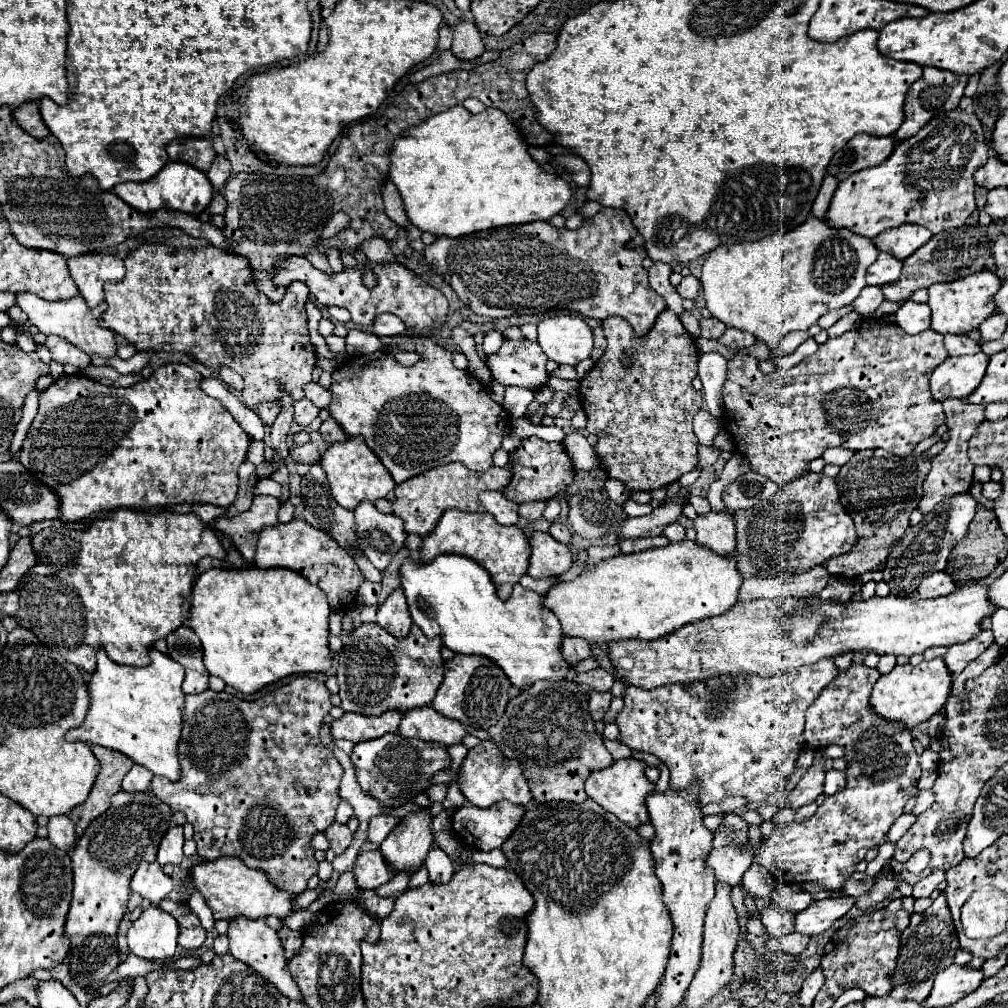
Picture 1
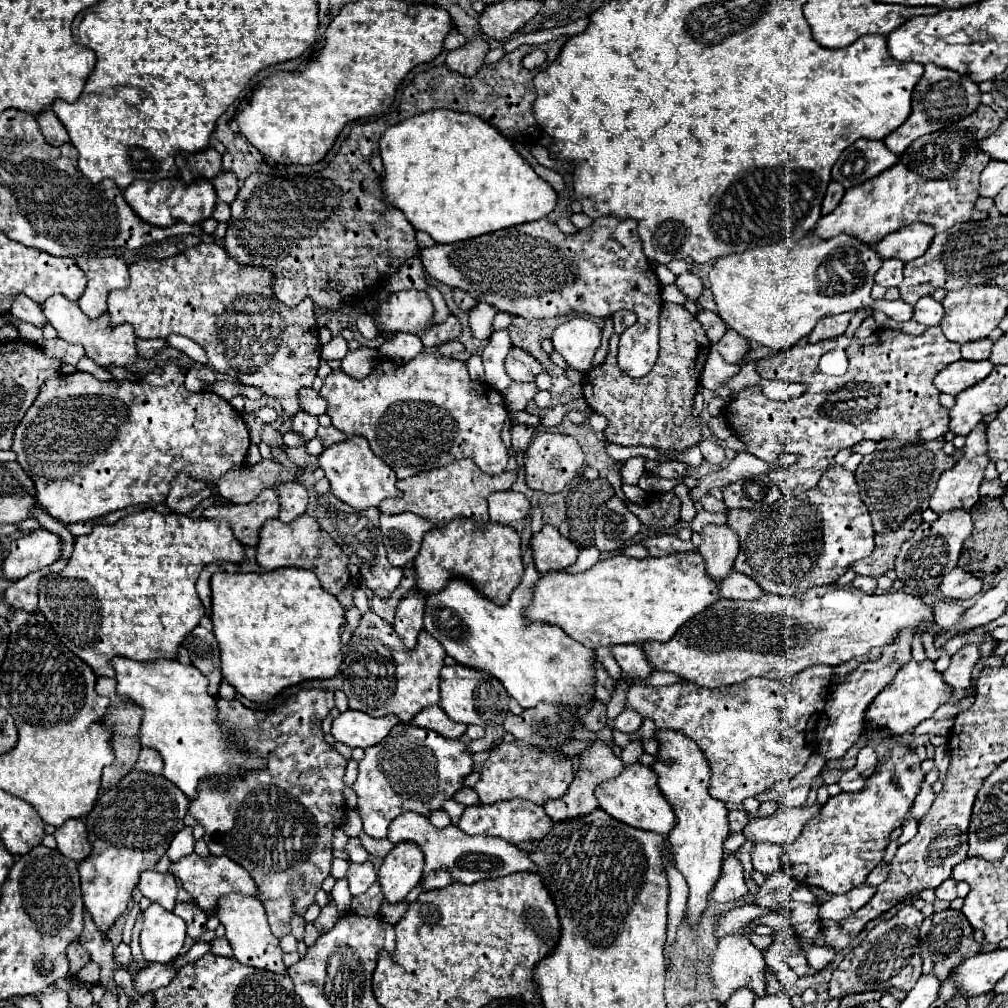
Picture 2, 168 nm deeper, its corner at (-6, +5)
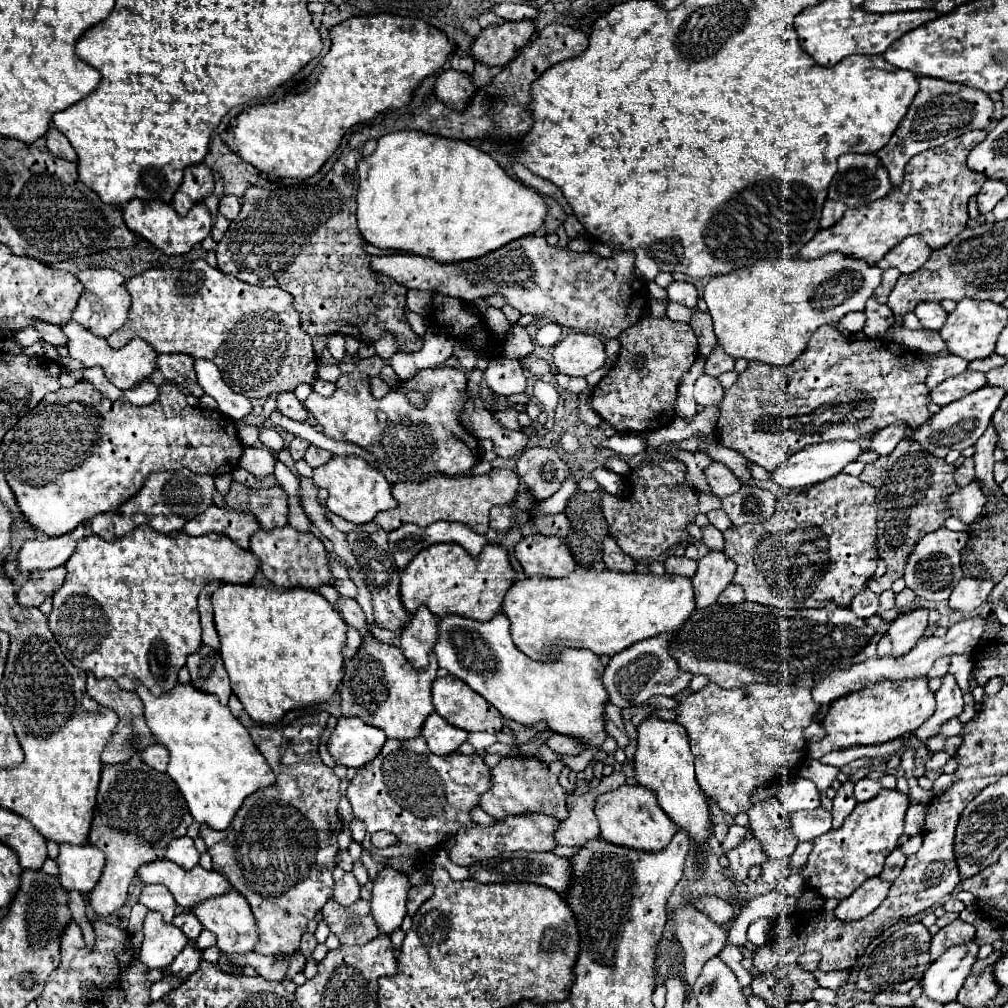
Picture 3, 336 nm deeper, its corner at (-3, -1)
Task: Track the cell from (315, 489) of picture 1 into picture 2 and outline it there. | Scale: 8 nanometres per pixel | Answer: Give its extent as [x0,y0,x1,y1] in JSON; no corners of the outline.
[318,492,402,598]

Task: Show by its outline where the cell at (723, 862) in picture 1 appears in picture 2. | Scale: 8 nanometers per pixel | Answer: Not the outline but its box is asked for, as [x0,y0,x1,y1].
[744,802,820,844]

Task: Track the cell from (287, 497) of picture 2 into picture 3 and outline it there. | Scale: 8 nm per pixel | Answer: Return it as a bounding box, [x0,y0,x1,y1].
[213,480,289,530]

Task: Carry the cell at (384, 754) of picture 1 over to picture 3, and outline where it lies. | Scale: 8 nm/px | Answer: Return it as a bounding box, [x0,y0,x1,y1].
[347,736,489,868]

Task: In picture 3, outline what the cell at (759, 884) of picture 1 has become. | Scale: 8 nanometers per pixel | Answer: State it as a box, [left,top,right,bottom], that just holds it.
[749,798,797,860]

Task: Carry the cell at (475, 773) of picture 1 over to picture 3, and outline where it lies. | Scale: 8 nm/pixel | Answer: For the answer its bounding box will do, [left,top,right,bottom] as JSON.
[479,756,567,820]

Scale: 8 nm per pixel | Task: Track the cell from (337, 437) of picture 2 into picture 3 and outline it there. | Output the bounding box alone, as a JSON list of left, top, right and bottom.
[305,446,333,468]

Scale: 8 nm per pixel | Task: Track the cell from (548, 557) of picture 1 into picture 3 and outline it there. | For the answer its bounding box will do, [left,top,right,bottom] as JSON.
[515,534,575,576]

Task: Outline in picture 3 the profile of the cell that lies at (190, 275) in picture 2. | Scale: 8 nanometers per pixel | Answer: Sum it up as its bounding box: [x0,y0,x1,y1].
[107,260,317,398]

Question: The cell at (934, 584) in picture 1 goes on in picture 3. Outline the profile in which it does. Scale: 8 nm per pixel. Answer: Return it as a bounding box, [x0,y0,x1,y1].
[949,578,993,612]

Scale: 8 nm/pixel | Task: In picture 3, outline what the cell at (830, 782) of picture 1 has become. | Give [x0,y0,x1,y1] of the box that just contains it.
[853,778,881,802]

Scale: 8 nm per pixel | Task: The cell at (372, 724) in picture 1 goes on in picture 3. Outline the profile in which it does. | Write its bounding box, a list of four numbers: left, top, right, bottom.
[327,716,387,768]

